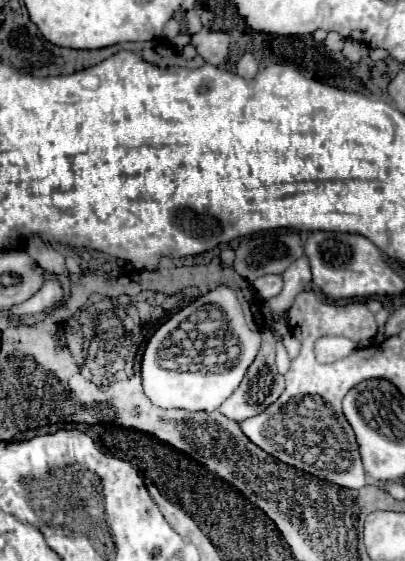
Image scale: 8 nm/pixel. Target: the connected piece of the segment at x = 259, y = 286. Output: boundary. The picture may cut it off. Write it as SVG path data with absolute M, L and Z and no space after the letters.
M262 276L256 282L252 282L252 288L262 300L278 296L282 290L282 276Z

